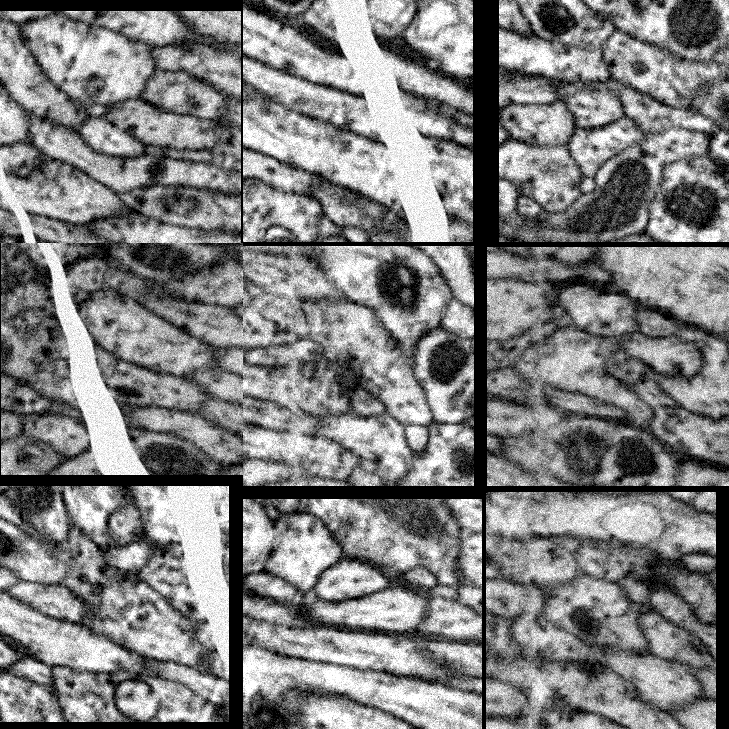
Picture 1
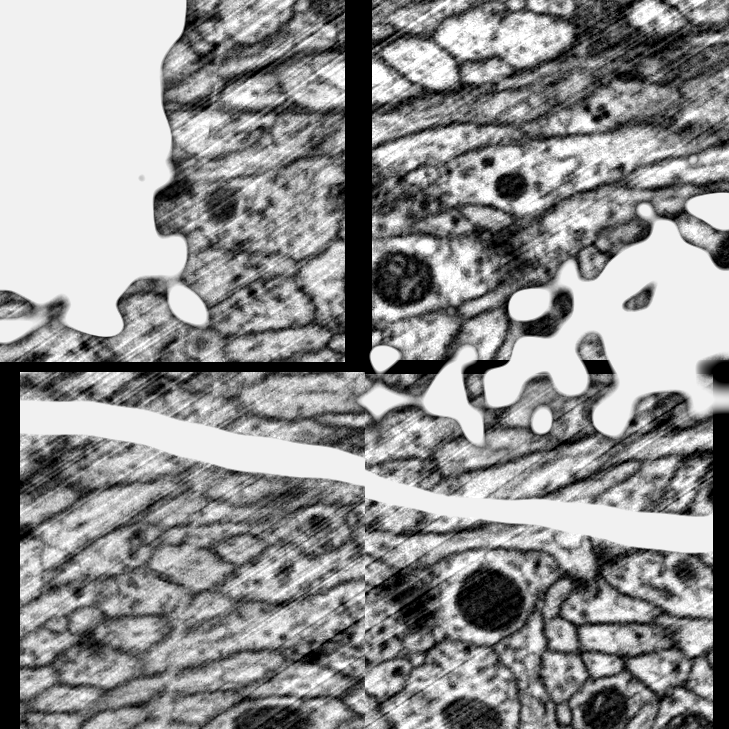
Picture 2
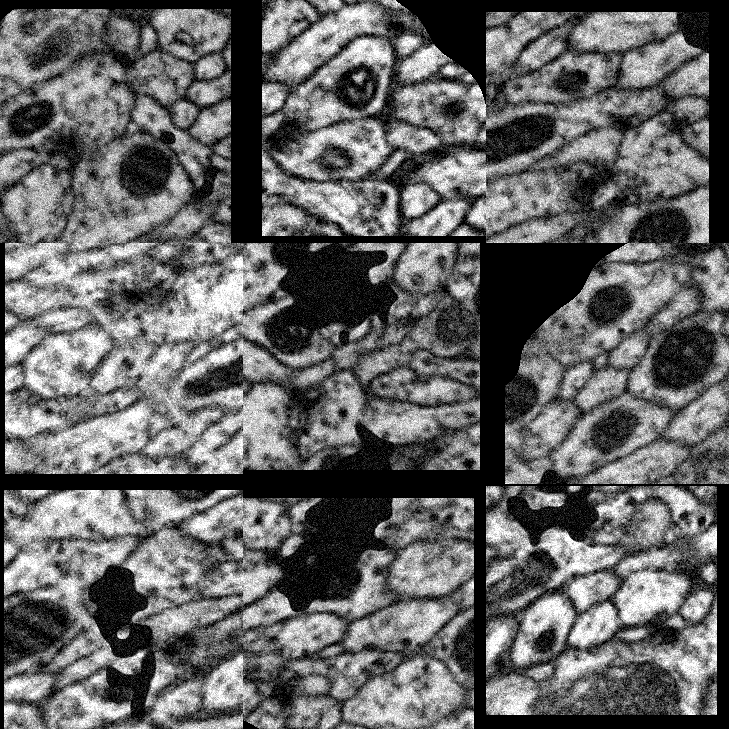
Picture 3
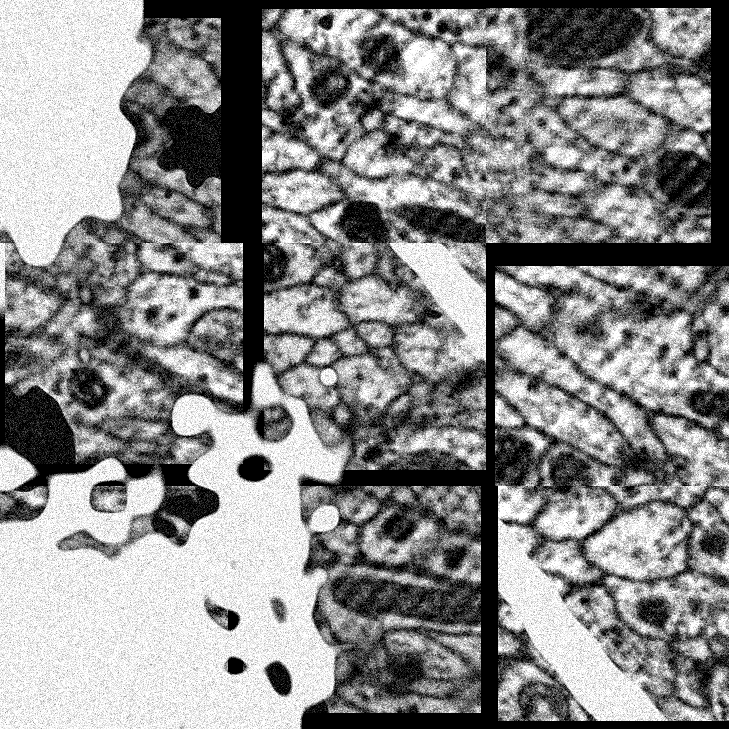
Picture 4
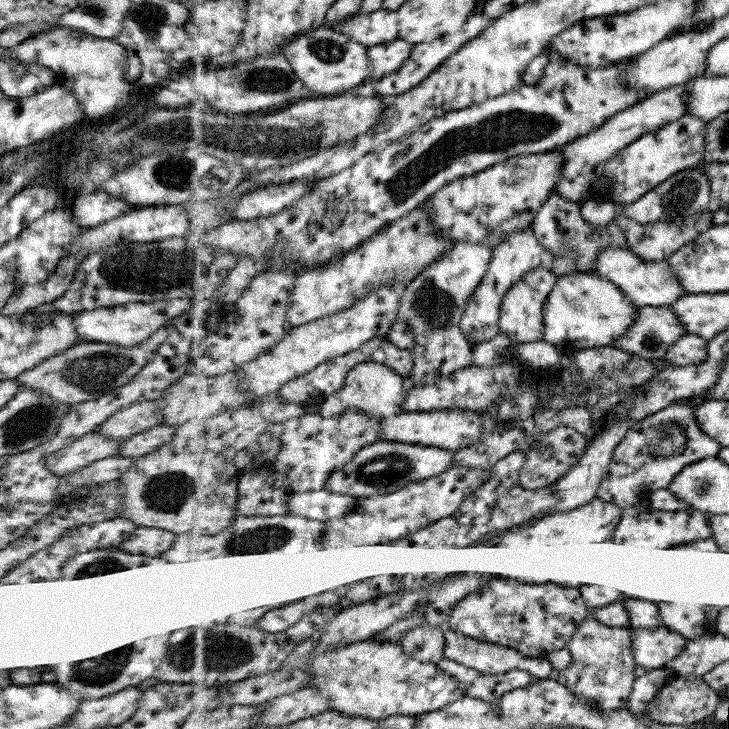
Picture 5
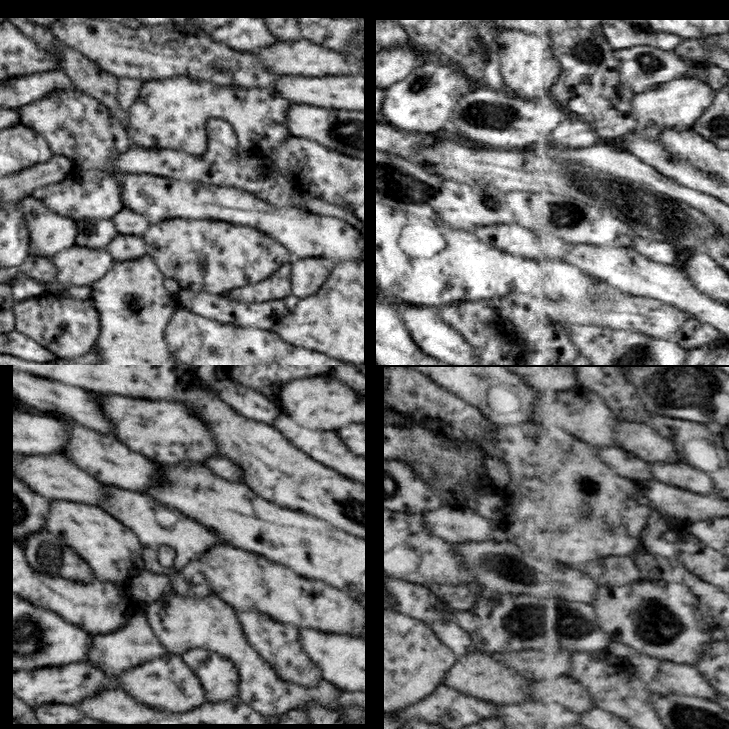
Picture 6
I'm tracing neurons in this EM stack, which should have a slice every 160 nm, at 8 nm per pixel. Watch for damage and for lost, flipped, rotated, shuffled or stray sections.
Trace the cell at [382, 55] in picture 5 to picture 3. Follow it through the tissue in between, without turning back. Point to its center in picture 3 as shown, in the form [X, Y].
[585, 591]

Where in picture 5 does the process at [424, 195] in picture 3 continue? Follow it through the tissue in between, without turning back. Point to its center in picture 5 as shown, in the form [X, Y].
[692, 350]

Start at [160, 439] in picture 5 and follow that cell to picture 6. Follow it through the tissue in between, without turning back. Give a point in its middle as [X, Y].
[625, 463]

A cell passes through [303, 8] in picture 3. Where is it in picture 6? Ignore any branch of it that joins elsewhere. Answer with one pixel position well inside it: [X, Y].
[49, 233]

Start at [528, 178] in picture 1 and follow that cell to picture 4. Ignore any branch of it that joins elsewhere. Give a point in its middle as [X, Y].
[302, 388]

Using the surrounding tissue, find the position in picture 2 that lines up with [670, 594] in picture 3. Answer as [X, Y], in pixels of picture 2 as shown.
[535, 27]

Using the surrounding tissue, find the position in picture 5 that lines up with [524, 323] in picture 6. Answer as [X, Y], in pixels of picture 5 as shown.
[215, 295]

